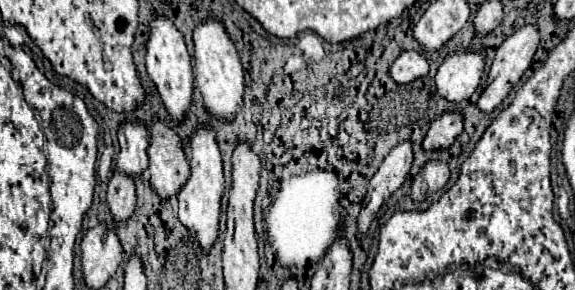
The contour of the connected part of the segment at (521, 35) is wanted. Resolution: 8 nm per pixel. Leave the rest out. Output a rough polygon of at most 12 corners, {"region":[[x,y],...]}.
{"region":[[536,24],[496,50],[478,100],[492,112],[520,82],[540,46]]}

